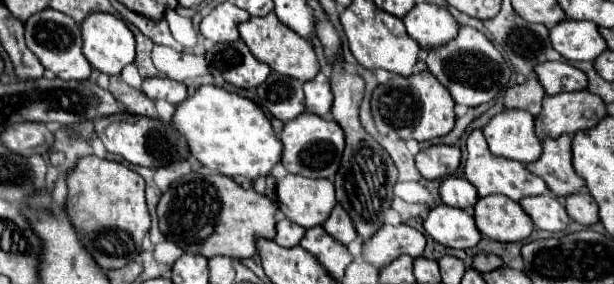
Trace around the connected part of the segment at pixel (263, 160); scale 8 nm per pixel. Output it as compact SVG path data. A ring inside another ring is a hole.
M216 86L196 88L192 92L192 96L176 108L172 124L178 126L178 130L182 130L182 134L188 140L190 152L198 162L202 162L206 168L218 170L220 174L230 176L230 178L244 176L246 180L254 182L258 176L268 176L272 166L276 166L282 156L282 142L274 134L274 128L272 128L268 116L264 114L264 110L260 106L256 106L252 100L248 100L240 94L228 92L224 88L216 88Z

